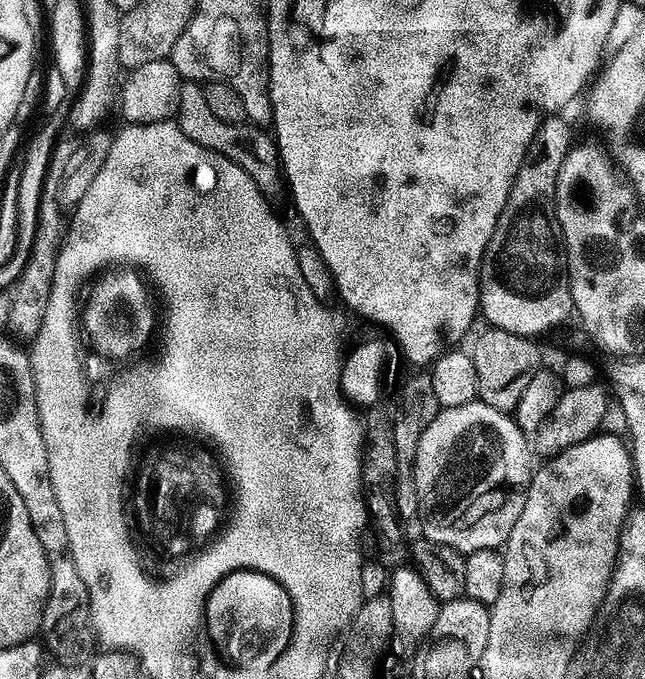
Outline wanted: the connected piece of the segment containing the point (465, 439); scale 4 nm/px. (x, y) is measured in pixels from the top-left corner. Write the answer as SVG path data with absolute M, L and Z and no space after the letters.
M479 398L466 406L441 408L426 430L422 430L416 443L416 459L410 464L423 539L445 544L461 554L503 549L510 530L514 530L514 522L518 522L518 514L522 514L522 506L526 506L532 485L534 463L528 440L509 413L494 410L494 406L486 406Z

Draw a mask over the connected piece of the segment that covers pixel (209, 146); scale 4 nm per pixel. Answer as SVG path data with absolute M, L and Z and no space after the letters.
M184 80L181 83L174 122L180 127L182 134L190 138L190 142L198 142L198 146L202 146L206 151L216 156L224 156L238 166L242 166L242 170L250 174L250 178L260 187L261 192L273 194L272 192L278 191L279 188L281 191L282 169L280 156L276 153L275 139L267 131L261 130L251 122L243 124L222 122L222 118L217 118L211 112L210 105L206 103L204 97L203 87L197 81Z

